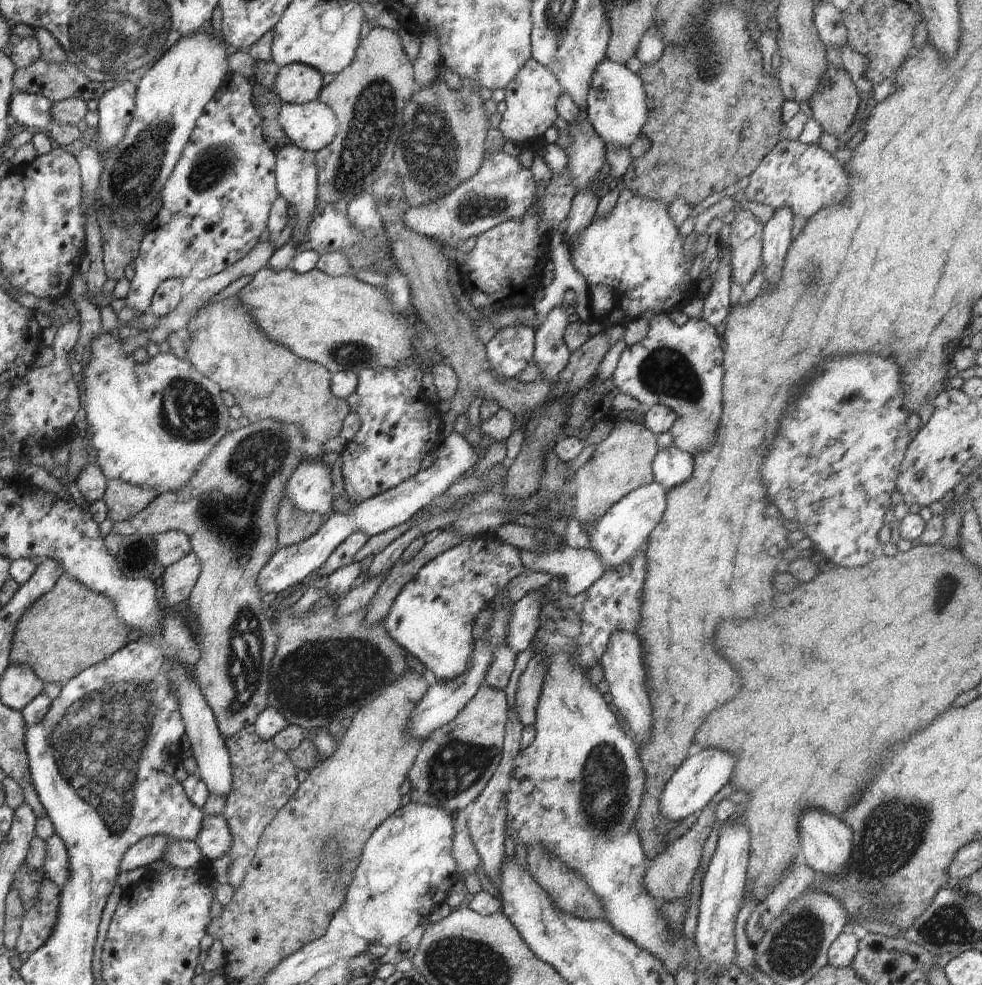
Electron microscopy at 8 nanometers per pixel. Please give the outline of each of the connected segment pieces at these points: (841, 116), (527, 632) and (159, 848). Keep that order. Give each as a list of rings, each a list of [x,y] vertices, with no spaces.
[[[828,63],[818,92],[808,100],[812,117],[823,133],[841,137],[853,124],[860,104],[856,88],[843,68]]]
[[[538,589],[529,592],[514,608],[510,608],[510,624],[506,632],[506,642],[515,654],[524,652],[538,632],[538,620],[540,620],[540,608],[545,590]]]
[[[148,836],[142,838],[136,844],[132,844],[130,848],[124,852],[122,862],[118,866],[119,874],[122,872],[132,871],[141,867],[148,867],[151,863],[162,859],[162,852],[166,850],[168,842],[171,838],[168,836]]]

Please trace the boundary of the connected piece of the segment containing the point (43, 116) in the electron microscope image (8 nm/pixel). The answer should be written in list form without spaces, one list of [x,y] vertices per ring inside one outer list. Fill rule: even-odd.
[[[16,92],[9,105],[10,114],[19,125],[35,130],[46,130],[54,121],[52,102],[44,96]]]

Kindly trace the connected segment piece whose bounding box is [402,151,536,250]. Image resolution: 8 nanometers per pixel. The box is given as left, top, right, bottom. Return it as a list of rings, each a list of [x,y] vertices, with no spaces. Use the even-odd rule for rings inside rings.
[[[485,152],[482,168],[472,179],[464,180],[438,203],[410,207],[402,214],[402,222],[408,230],[458,250],[466,240],[480,236],[505,219],[522,218],[530,208],[536,206],[534,196],[536,184],[530,169],[524,168],[516,157],[506,152]]]

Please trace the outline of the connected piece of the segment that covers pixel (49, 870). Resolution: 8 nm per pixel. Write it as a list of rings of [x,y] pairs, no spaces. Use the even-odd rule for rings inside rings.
[[[55,833],[46,842],[46,858],[42,864],[45,877],[58,887],[68,880],[68,852],[64,842]]]

